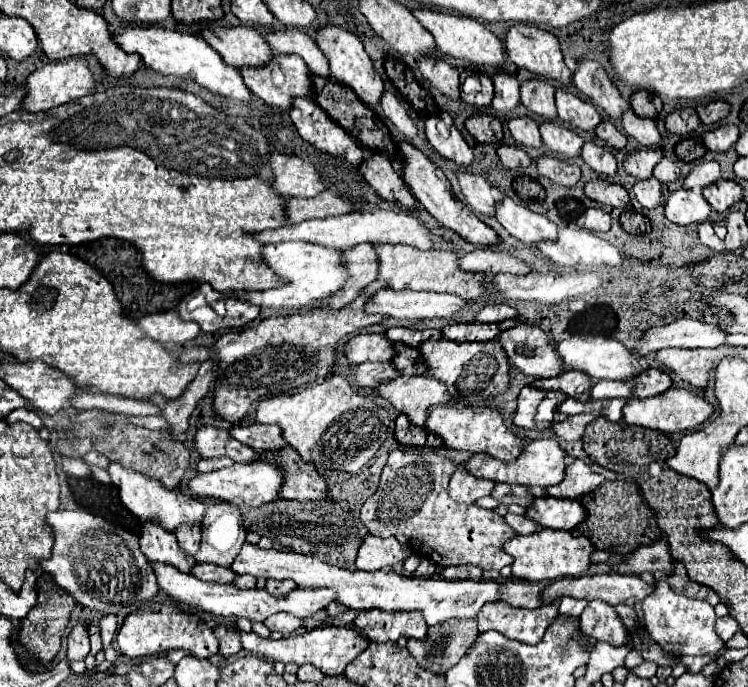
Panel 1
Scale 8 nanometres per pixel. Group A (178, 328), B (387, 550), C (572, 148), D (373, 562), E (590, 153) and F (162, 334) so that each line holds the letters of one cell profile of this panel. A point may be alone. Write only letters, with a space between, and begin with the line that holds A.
A F
B D
C
E

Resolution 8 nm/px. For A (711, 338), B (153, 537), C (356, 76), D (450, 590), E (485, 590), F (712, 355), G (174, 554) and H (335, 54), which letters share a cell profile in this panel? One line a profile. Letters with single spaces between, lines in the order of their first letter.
A
B G
C H
D E
F

